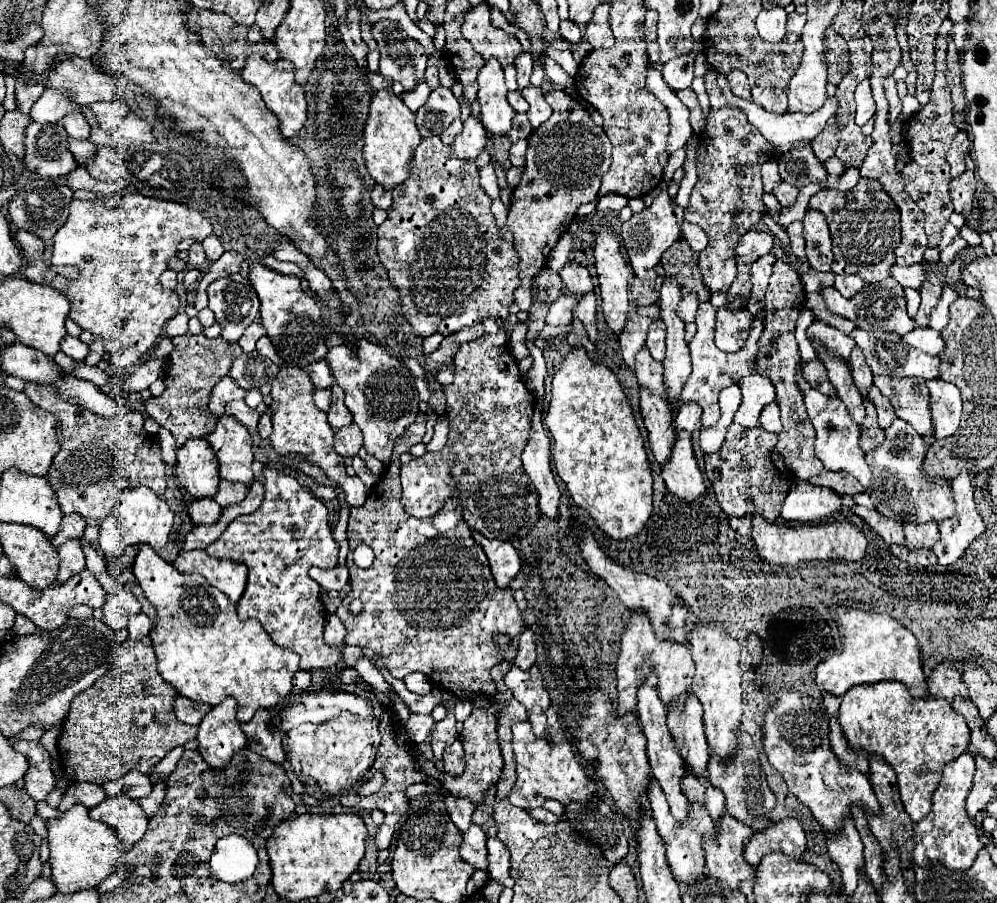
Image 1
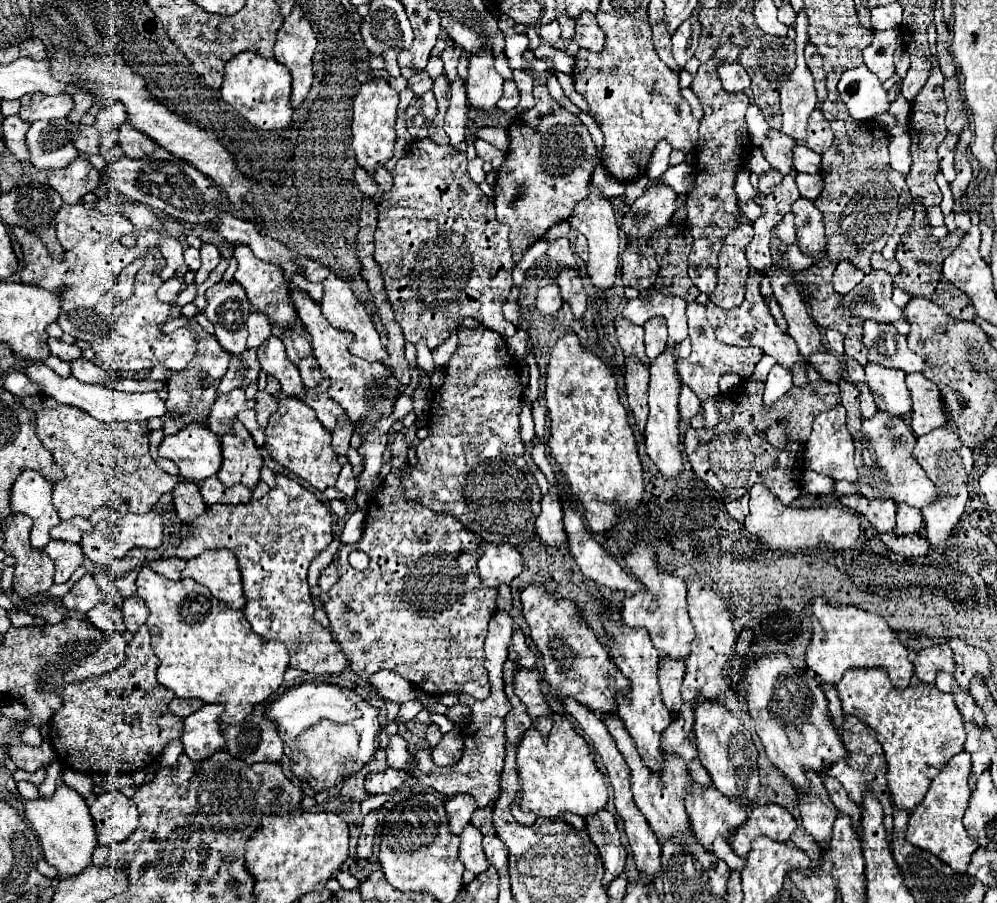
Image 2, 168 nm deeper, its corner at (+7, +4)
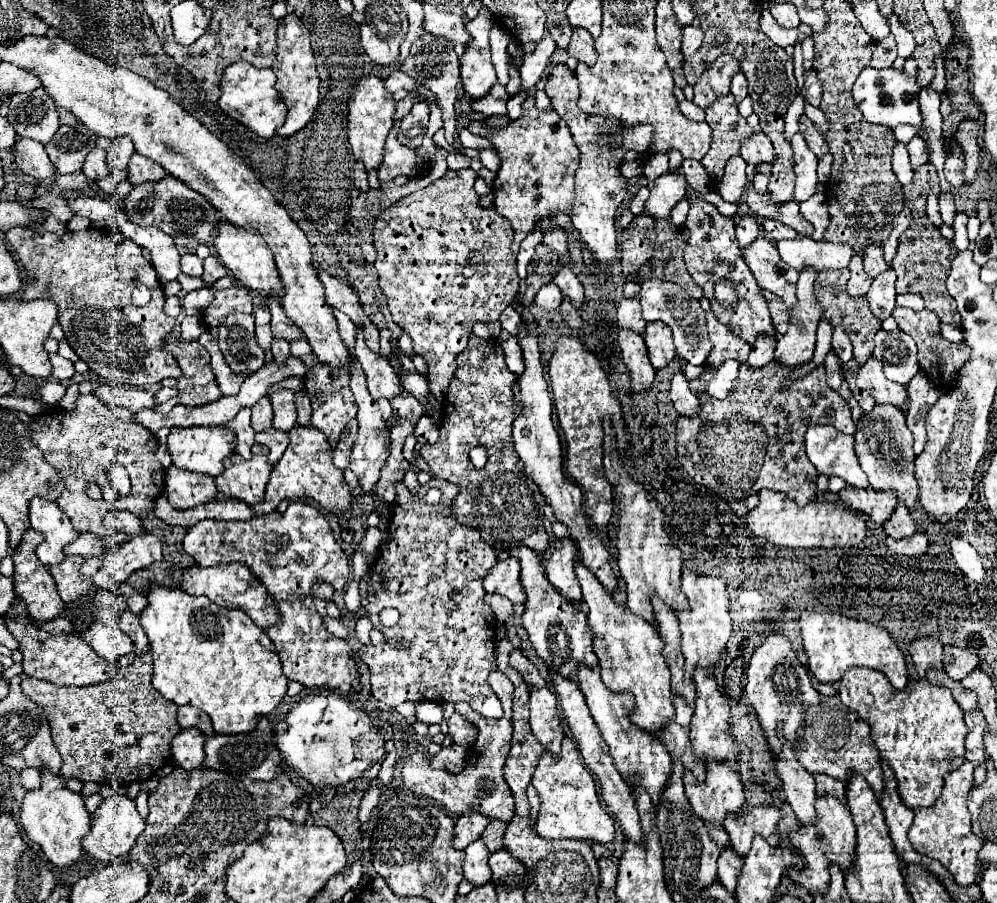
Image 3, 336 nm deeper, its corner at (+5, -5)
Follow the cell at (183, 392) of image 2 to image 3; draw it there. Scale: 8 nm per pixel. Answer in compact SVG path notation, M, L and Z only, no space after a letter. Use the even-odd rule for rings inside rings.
M172 340L164 344L164 350L178 360L182 370L182 376L178 378L180 404L202 406L222 396L210 370L210 356L198 342Z

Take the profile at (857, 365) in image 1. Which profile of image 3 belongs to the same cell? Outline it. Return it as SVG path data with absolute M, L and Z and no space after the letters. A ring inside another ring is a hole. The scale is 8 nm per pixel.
M842 268L842 270L828 270L828 272L820 272L818 280L816 280L816 294L818 294L818 302L824 308L824 318L830 320L832 326L842 326L852 344L854 344L854 360L858 364L864 364L874 350L874 334L880 330L880 320L870 312L866 298L854 298L846 292L846 284L850 278L850 270Z

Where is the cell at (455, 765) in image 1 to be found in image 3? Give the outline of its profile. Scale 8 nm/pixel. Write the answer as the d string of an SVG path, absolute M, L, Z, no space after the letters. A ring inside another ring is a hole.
M448 746L448 748L442 748L436 756L430 758L430 766L432 768L438 768L438 770L448 770L448 772L462 772L466 768L466 748L462 746Z

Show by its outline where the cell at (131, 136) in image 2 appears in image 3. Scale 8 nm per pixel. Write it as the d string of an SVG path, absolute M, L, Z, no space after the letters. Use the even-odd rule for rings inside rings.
M140 154L132 156L130 166L128 166L128 180L132 186L144 184L144 182L160 182L164 176L166 172L158 162Z

